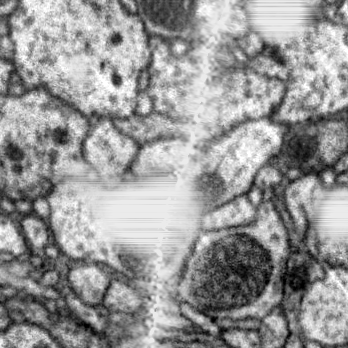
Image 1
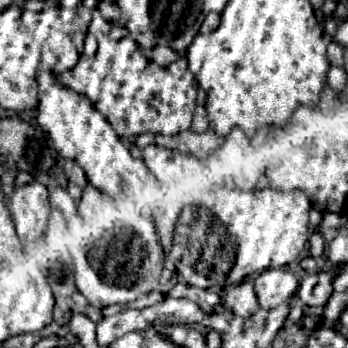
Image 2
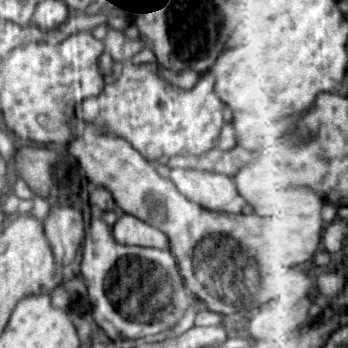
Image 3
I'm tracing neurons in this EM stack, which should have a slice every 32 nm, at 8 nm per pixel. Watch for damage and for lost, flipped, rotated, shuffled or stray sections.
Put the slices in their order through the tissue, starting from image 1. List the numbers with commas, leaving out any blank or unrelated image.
1, 3, 2

